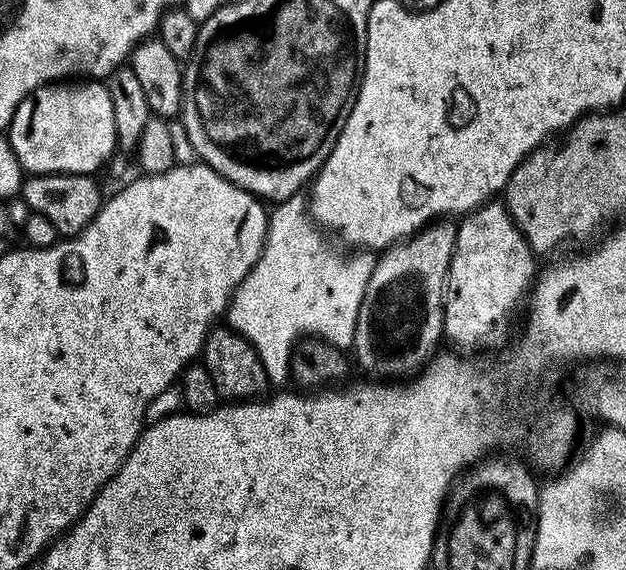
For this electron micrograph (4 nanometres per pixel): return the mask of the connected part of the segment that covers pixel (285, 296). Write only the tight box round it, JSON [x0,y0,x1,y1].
[227,195,377,386]

